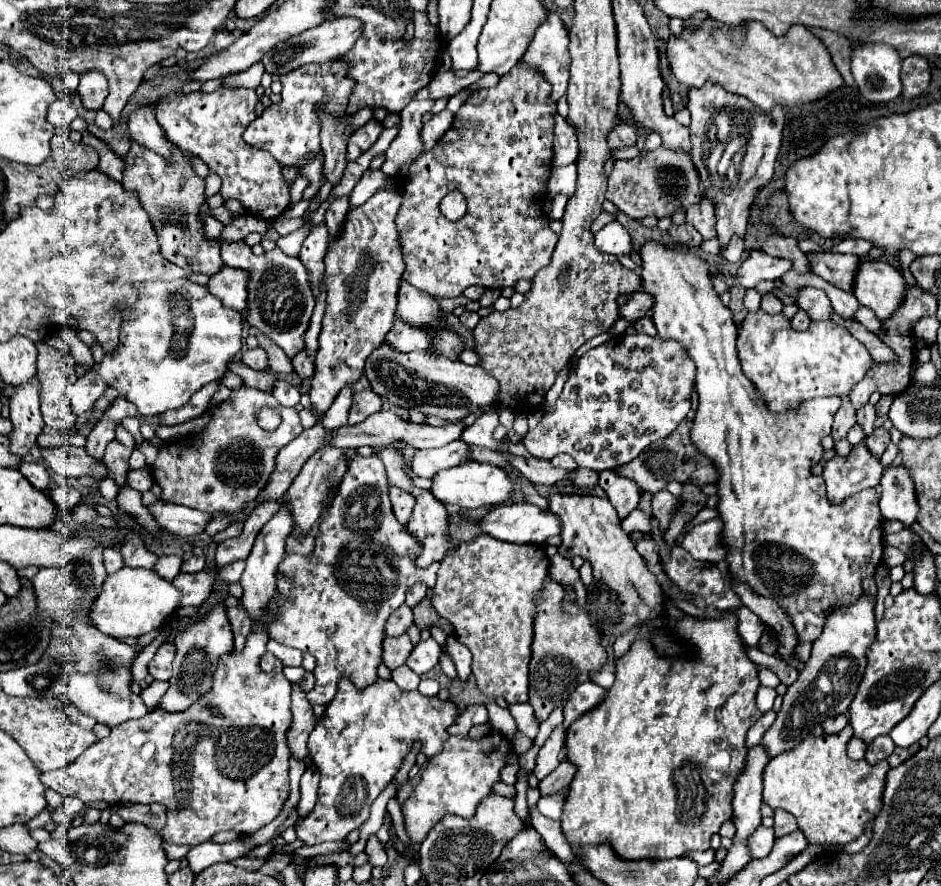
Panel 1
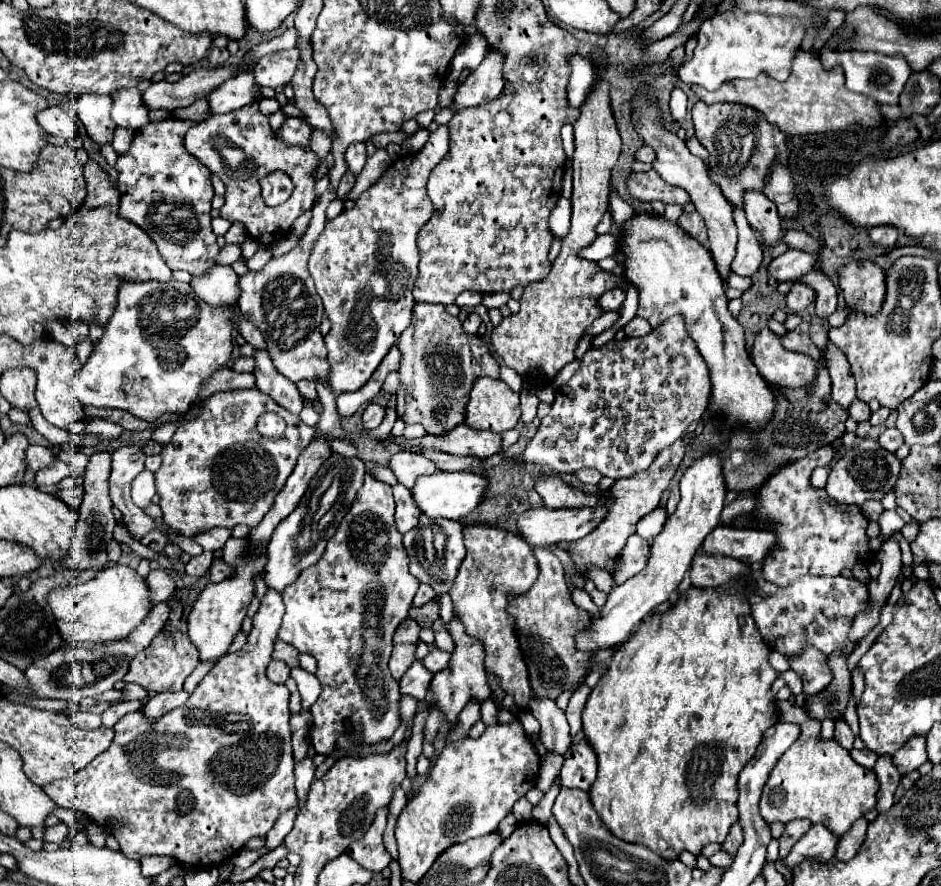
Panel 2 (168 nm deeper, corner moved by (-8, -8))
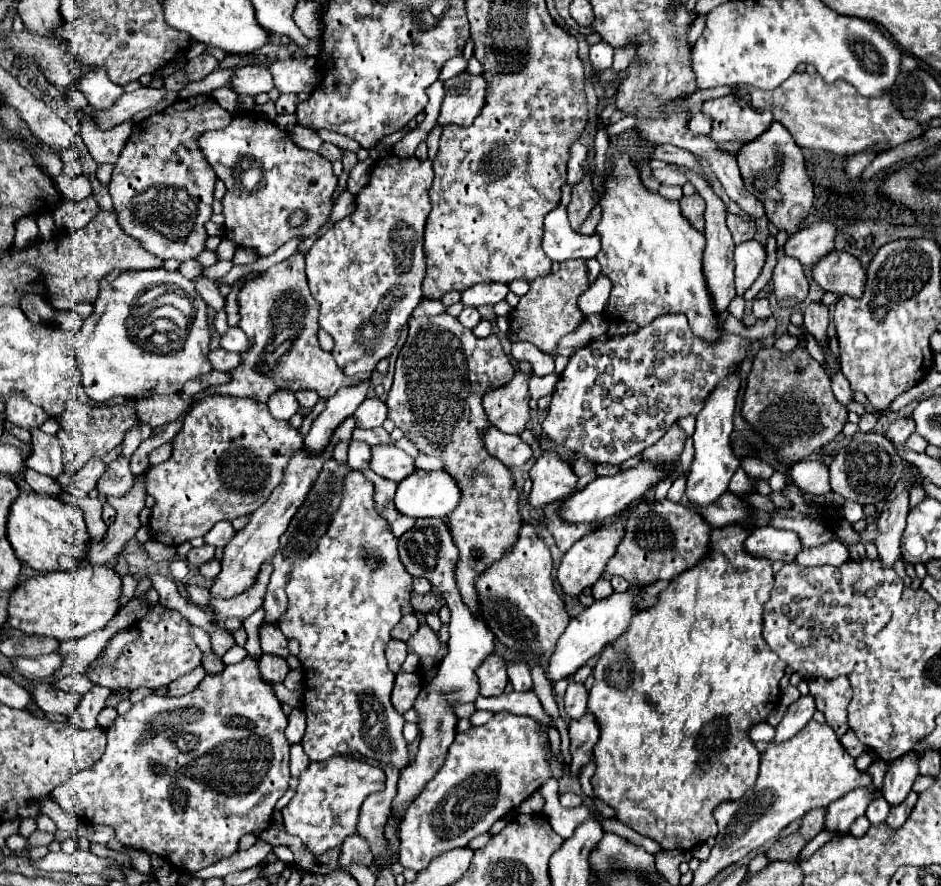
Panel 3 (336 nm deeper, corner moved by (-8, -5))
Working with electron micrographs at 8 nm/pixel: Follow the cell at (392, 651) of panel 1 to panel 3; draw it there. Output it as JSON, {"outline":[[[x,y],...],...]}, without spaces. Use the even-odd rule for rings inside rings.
{"outline":[[[390,640],[388,644],[386,644],[386,660],[388,660],[388,666],[390,666],[390,670],[392,672],[398,672],[400,670],[400,666],[402,666],[402,662],[404,662],[404,658],[406,658],[406,642],[400,642],[400,640]]]}

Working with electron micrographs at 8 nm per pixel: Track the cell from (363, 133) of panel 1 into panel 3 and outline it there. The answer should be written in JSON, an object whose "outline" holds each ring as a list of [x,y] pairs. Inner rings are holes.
{"outline":[[[322,144],[322,148],[318,150],[318,154],[330,162],[334,160],[342,160],[342,148],[334,146],[334,144]]]}

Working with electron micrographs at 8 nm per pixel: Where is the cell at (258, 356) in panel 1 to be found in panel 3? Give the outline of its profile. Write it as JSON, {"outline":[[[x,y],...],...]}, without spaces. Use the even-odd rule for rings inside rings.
{"outline":[[[222,348],[212,350],[206,358],[210,360],[212,368],[214,368],[214,370],[220,370],[220,372],[228,372],[228,370],[232,370],[234,366],[240,366],[240,362],[242,362],[242,360],[240,360],[240,354],[236,354],[236,352],[226,352],[226,350],[222,350]]]}

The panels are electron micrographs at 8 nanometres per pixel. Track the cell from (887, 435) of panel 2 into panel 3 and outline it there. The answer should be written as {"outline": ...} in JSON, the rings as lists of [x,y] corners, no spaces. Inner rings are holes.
{"outline":[[[908,416],[908,418],[898,418],[890,424],[888,432],[886,432],[886,438],[894,444],[894,446],[900,446],[908,440],[908,436],[914,432],[914,420]]]}

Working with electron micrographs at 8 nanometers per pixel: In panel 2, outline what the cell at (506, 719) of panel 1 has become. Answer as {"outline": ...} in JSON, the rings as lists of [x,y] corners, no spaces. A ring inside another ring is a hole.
{"outline":[[[486,699],[482,703],[482,721],[486,725],[498,725],[498,711],[500,709],[496,707],[496,703],[492,699]]]}

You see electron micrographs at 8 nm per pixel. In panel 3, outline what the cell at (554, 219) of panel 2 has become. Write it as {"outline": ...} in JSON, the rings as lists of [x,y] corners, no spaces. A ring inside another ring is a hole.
{"outline":[[[554,208],[544,220],[544,242],[542,248],[552,262],[566,262],[574,258],[594,258],[600,250],[598,236],[576,234],[566,218],[566,208]]]}

